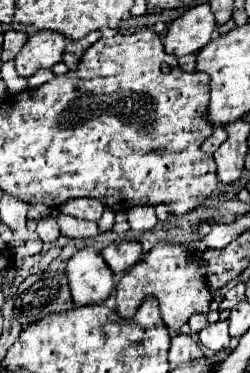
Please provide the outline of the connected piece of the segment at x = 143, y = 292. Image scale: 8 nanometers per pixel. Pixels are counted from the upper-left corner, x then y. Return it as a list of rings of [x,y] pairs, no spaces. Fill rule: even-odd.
[[[156,243],[156,247],[146,253],[146,257],[136,263],[118,283],[116,287],[116,303],[118,315],[122,319],[132,319],[136,309],[142,305],[146,297],[156,297],[160,303],[162,319],[172,335],[176,335],[194,313],[208,313],[212,293],[206,289],[206,279],[202,277],[204,261],[190,261],[188,245],[182,243]]]

